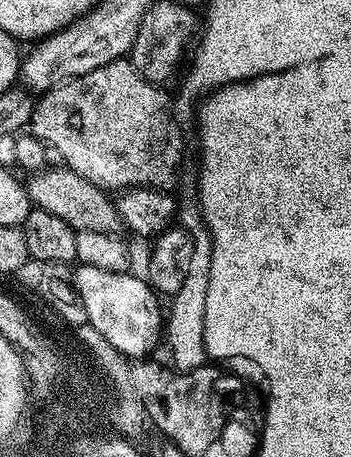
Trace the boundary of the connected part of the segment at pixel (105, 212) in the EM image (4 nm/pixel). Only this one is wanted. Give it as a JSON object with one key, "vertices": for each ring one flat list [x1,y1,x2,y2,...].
{"vertices":[[65,166,62,168,42,168,25,179,24,187,31,205,37,209,59,216,75,232,115,233,120,226,115,201,101,186,92,184,86,177]]}

